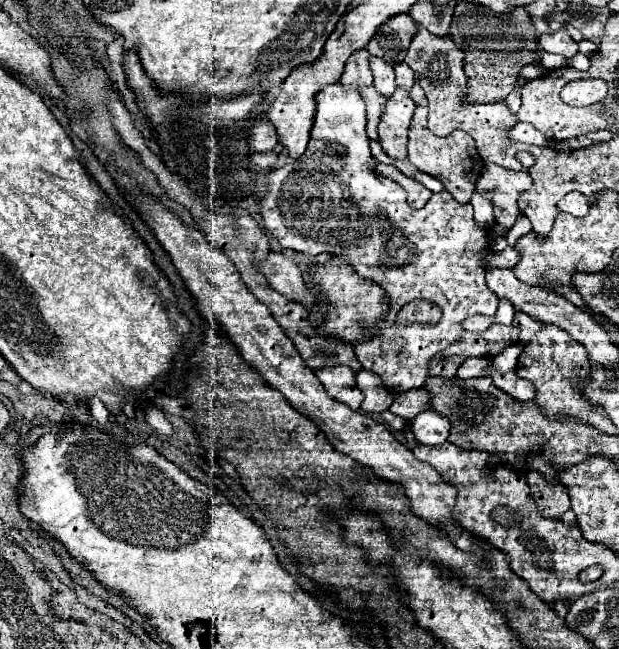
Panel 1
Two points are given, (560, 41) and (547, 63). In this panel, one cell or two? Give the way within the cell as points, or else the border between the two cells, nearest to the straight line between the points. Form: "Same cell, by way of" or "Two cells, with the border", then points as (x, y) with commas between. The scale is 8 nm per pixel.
Two cells, with the border (538, 45), (541, 45), (547, 52), (563, 55), (566, 59), (568, 59)

